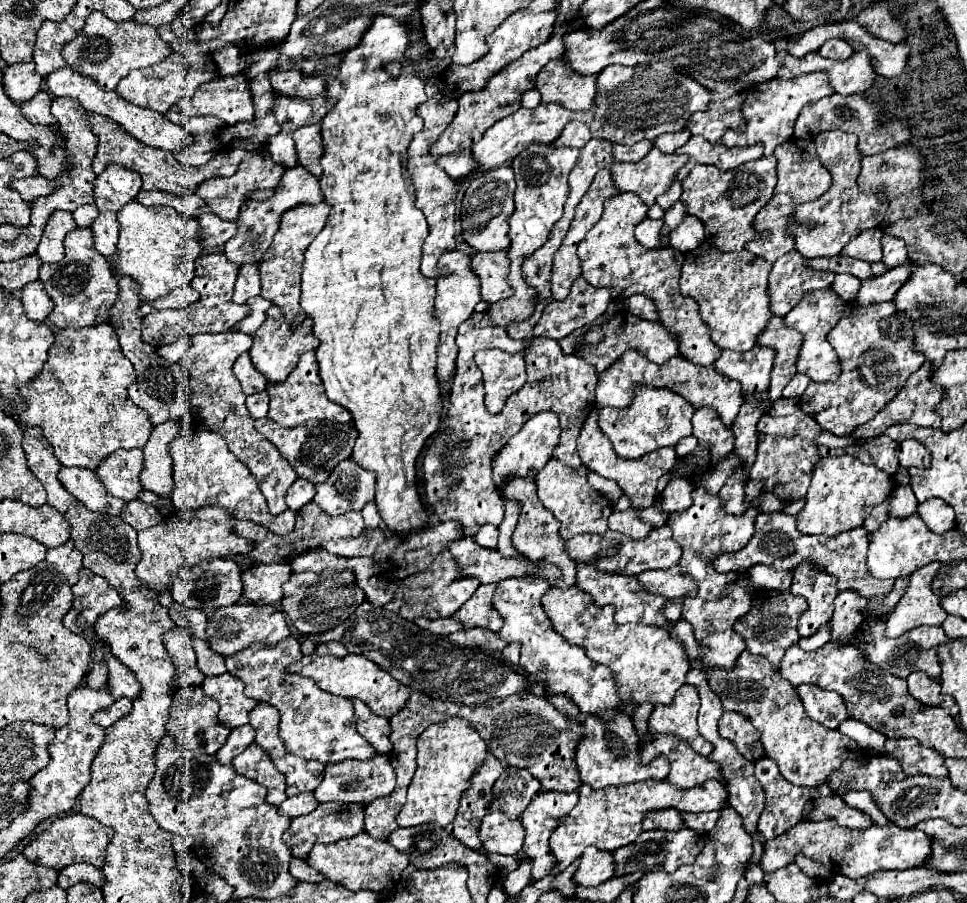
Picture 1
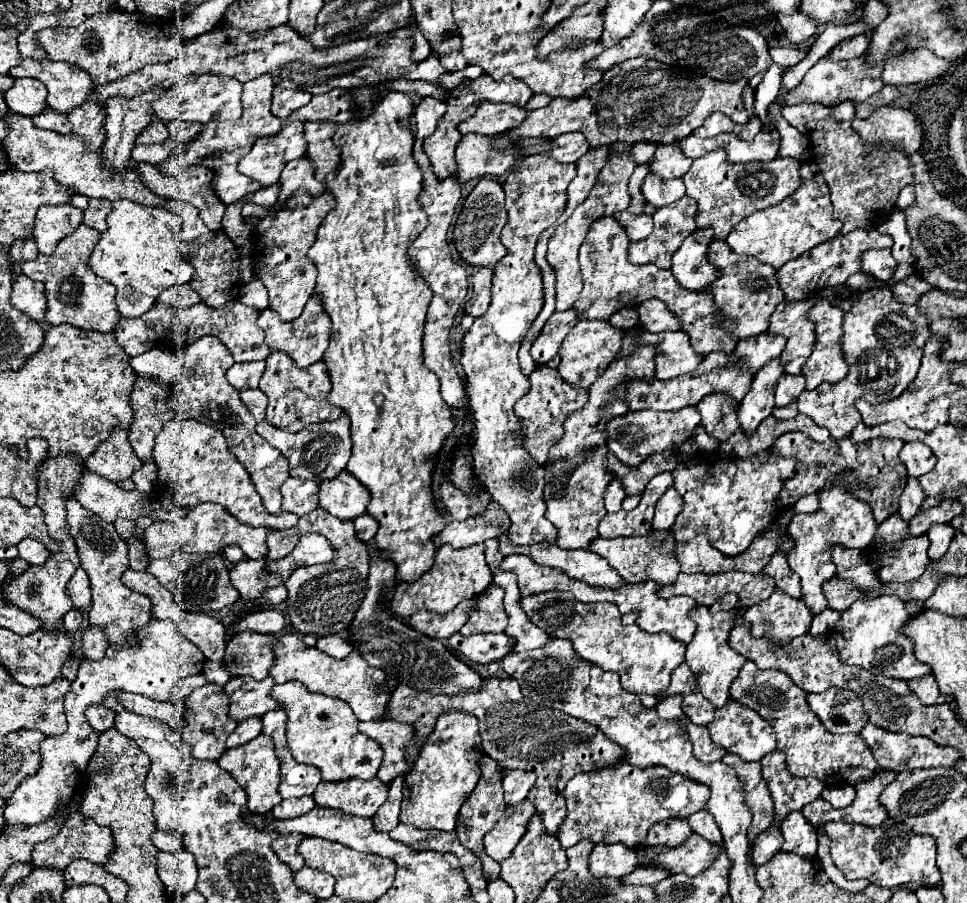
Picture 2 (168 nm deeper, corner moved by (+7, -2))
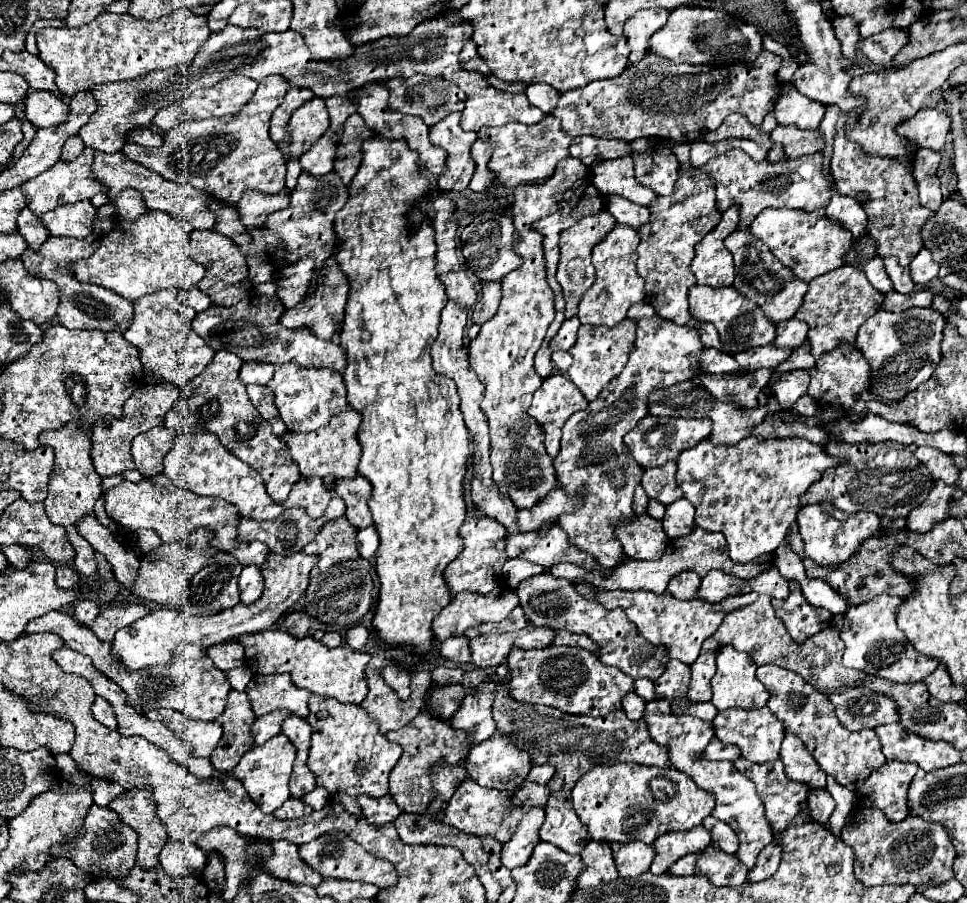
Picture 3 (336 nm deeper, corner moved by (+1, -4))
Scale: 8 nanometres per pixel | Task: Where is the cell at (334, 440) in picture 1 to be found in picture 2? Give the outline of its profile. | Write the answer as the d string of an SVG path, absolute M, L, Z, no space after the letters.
M342 415L336 421L324 421L324 423L312 423L296 433L286 433L276 427L272 427L268 421L262 421L256 425L256 431L260 437L264 437L274 449L278 449L288 461L290 461L290 477L300 479L312 479L312 481L324 481L336 477L348 463L352 441L350 441L350 419Z

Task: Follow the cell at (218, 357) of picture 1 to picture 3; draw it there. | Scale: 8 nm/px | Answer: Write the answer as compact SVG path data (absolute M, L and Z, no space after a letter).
M218 351L214 363L206 367L206 371L198 375L180 393L172 409L166 413L164 425L182 435L200 431L214 433L220 439L220 443L226 449L230 449L230 453L234 453L238 459L242 459L260 473L268 489L268 495L276 503L282 503L286 501L292 485L300 479L300 471L294 459L290 457L290 451L284 447L282 439L274 437L270 425L266 425L266 421L262 421L262 417L258 417L258 411L250 405L246 387L238 377L242 363L244 361L236 353Z

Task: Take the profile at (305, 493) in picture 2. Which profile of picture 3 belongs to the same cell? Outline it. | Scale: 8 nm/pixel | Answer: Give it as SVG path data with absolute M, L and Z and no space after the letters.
M302 477L298 483L294 483L288 499L282 503L284 507L306 507L306 511L312 517L320 517L330 501L330 493L326 493L326 487L322 485L322 479L318 477Z

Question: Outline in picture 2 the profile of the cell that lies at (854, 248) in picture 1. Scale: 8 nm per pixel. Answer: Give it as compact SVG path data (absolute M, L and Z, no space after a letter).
M876 249L876 251L864 251L860 257L860 265L862 271L872 273L880 281L888 281L896 267L896 261L892 259L890 249Z

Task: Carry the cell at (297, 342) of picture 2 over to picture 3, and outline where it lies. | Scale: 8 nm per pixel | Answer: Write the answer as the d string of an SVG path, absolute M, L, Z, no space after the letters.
M328 257L320 271L318 271L318 287L314 291L314 295L310 295L310 299L298 303L294 309L288 309L284 311L280 323L290 327L290 329L300 329L300 327L308 327L314 331L314 335L322 337L322 339L332 339L336 329L342 325L342 319L344 319L344 307L346 307L346 301L348 301L348 293L350 293L350 283L348 283L348 277L346 273L340 269L336 257Z

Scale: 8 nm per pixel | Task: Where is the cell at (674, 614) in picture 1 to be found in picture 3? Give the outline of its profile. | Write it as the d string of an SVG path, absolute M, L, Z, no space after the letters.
M574 585L584 597L590 597L598 603L602 603L606 609L622 607L628 615L628 619L638 627L638 633L650 641L656 647L666 647L670 653L674 653L674 659L690 665L698 659L700 647L704 639L716 633L724 617L736 609L742 609L758 599L758 593L746 593L746 595L734 595L726 597L720 603L710 603L702 599L694 601L680 601L672 597L670 593L656 595L650 591L610 591L610 593L594 593L592 589L586 589L586 585Z

